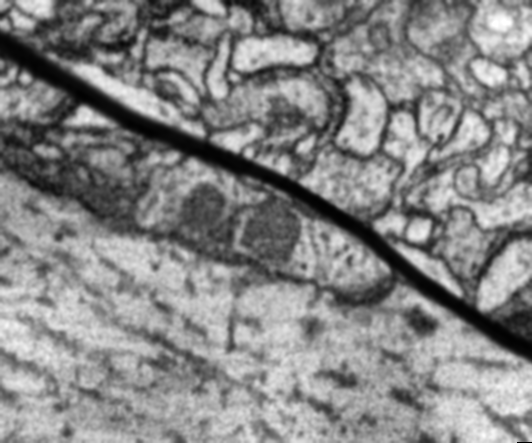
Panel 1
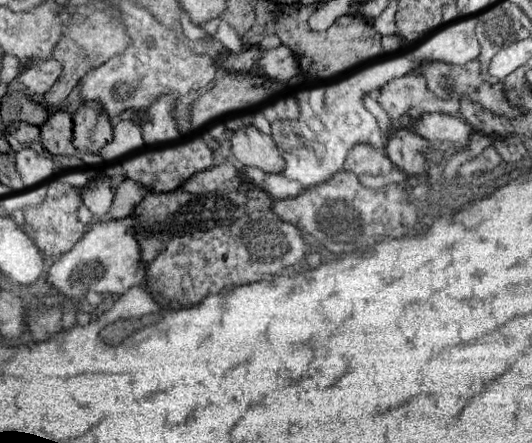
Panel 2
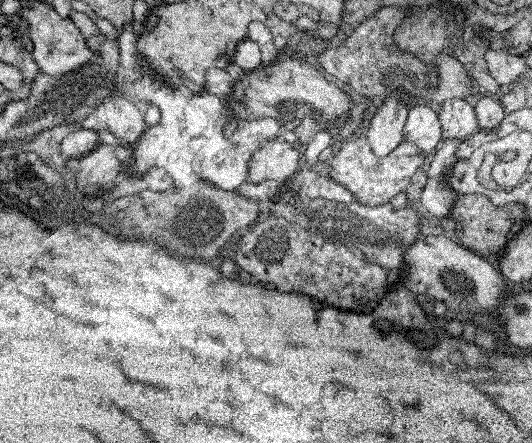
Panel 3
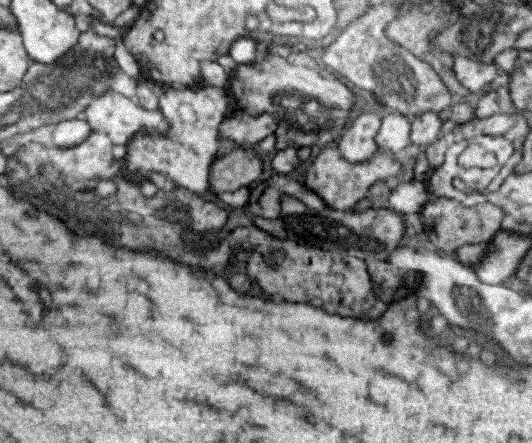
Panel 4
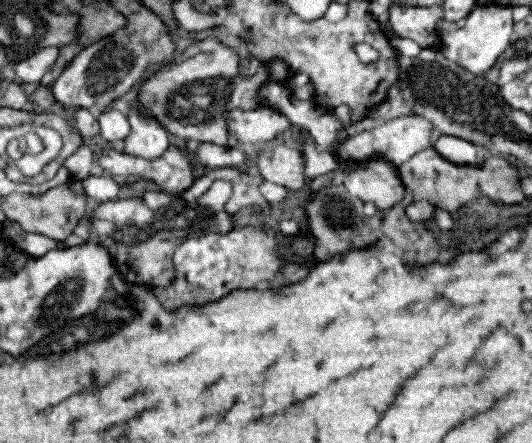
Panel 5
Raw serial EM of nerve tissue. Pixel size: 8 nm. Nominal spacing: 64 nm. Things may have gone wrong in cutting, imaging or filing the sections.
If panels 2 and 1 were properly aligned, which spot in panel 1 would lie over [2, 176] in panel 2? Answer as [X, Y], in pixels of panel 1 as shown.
[527, 175]

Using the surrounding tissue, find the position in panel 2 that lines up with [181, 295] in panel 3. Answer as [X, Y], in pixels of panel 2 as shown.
[357, 292]

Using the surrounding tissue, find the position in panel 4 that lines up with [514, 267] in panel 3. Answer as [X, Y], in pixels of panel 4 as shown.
[486, 270]

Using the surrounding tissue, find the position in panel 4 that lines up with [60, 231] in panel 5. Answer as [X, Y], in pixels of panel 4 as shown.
[446, 242]

